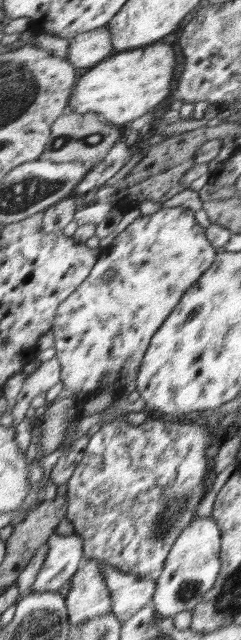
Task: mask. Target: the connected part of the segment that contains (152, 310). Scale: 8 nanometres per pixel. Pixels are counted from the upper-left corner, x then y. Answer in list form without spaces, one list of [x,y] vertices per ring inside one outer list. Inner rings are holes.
[[[184,206],[161,208],[150,215],[141,214],[117,235],[112,244],[101,250],[88,278],[57,306],[51,326],[61,383],[73,393],[85,393],[78,403],[104,393],[120,393],[126,383],[136,378],[153,334],[178,306],[186,291],[211,267],[216,255],[204,229],[195,221],[194,211]],[[107,271],[115,271],[115,275],[104,280],[102,276]]]

